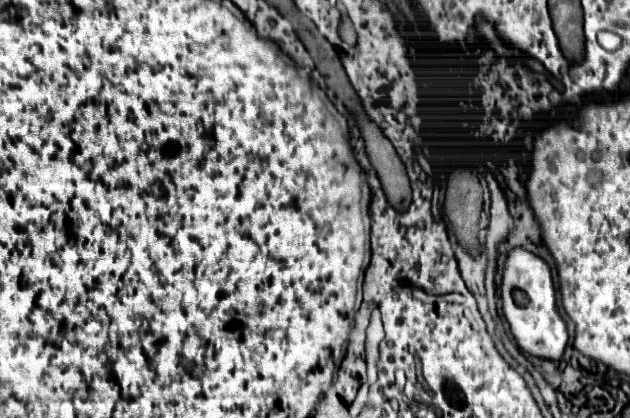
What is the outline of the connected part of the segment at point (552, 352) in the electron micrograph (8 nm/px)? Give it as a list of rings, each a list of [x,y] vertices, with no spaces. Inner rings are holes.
[[[514,247],[504,263],[500,297],[502,297],[502,313],[510,323],[510,331],[518,347],[532,357],[558,361],[566,349],[568,331],[566,323],[562,321],[556,309],[556,291],[548,263],[522,247]]]

